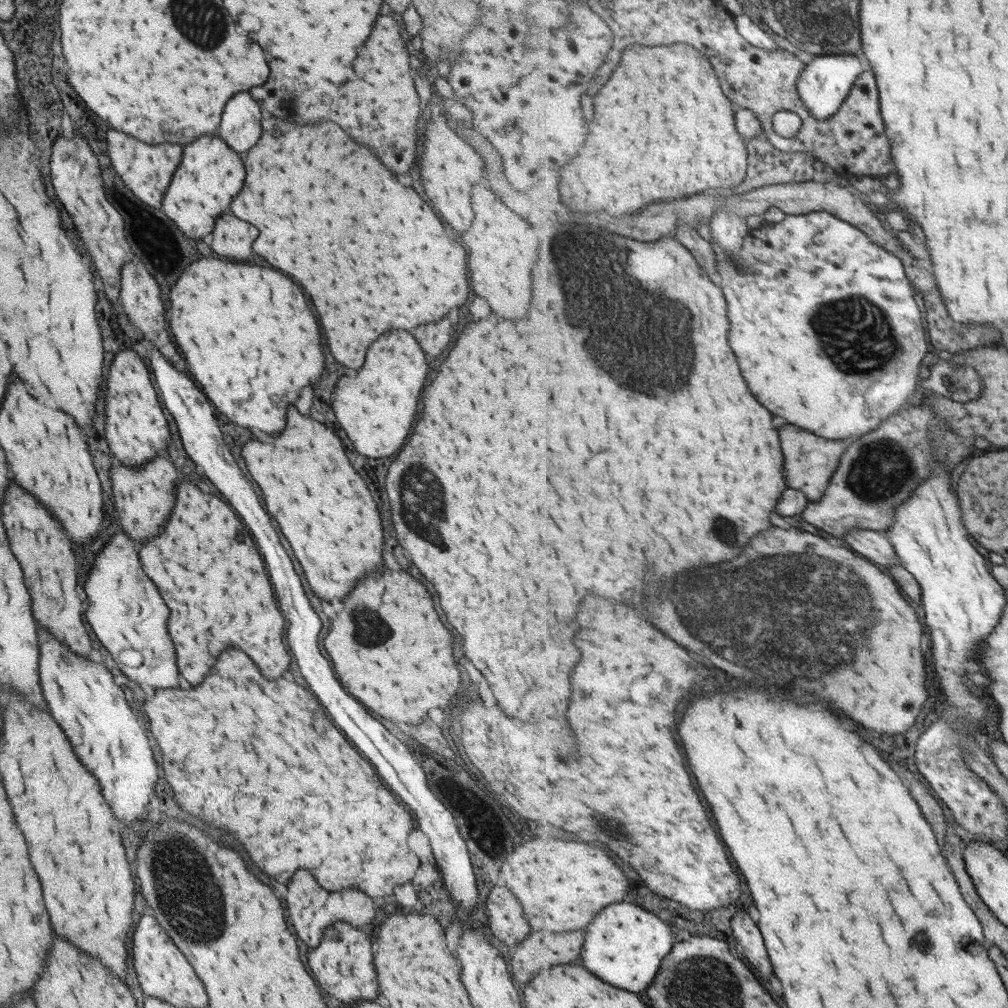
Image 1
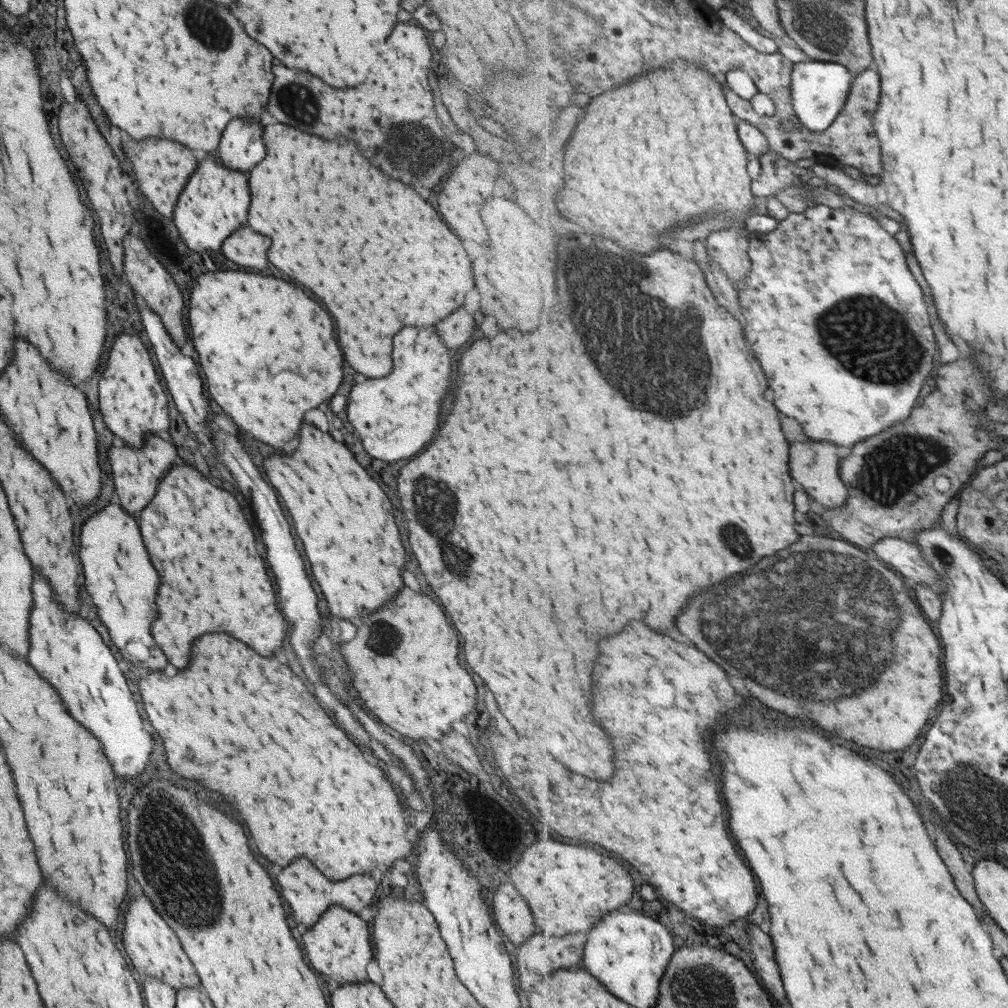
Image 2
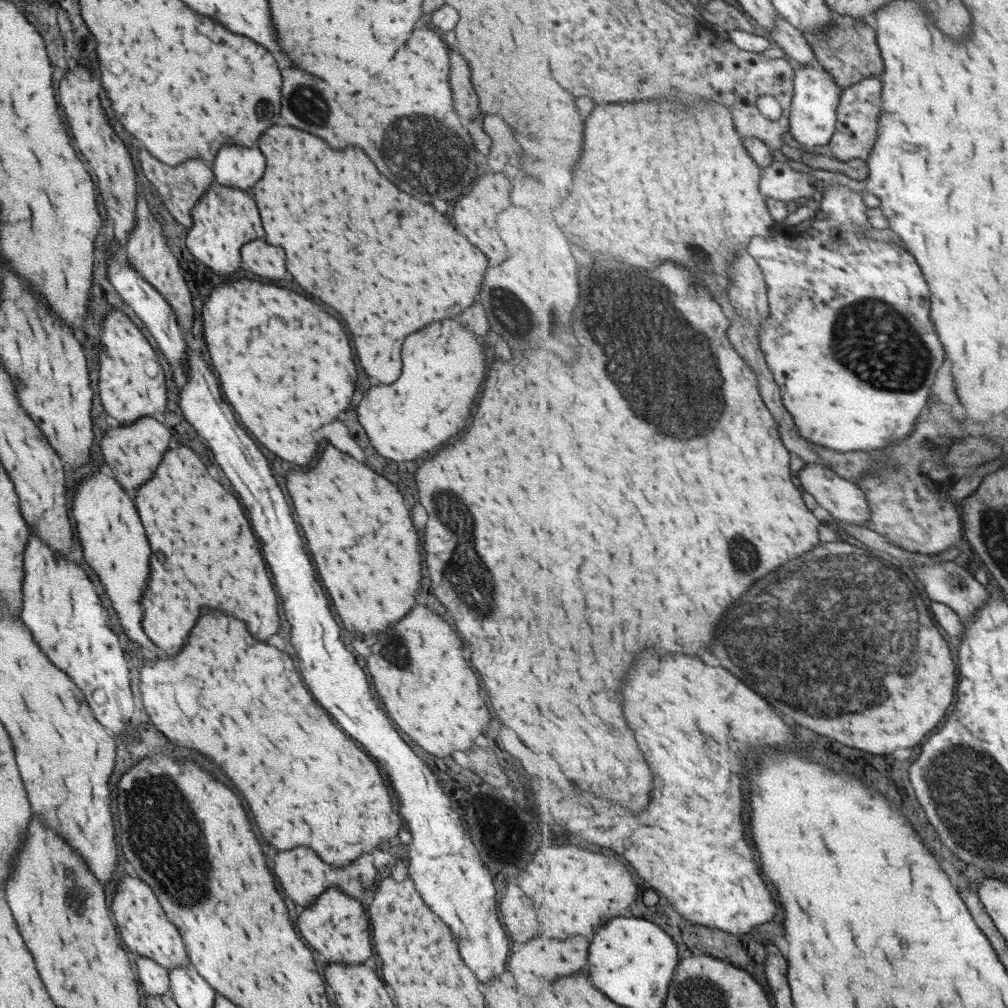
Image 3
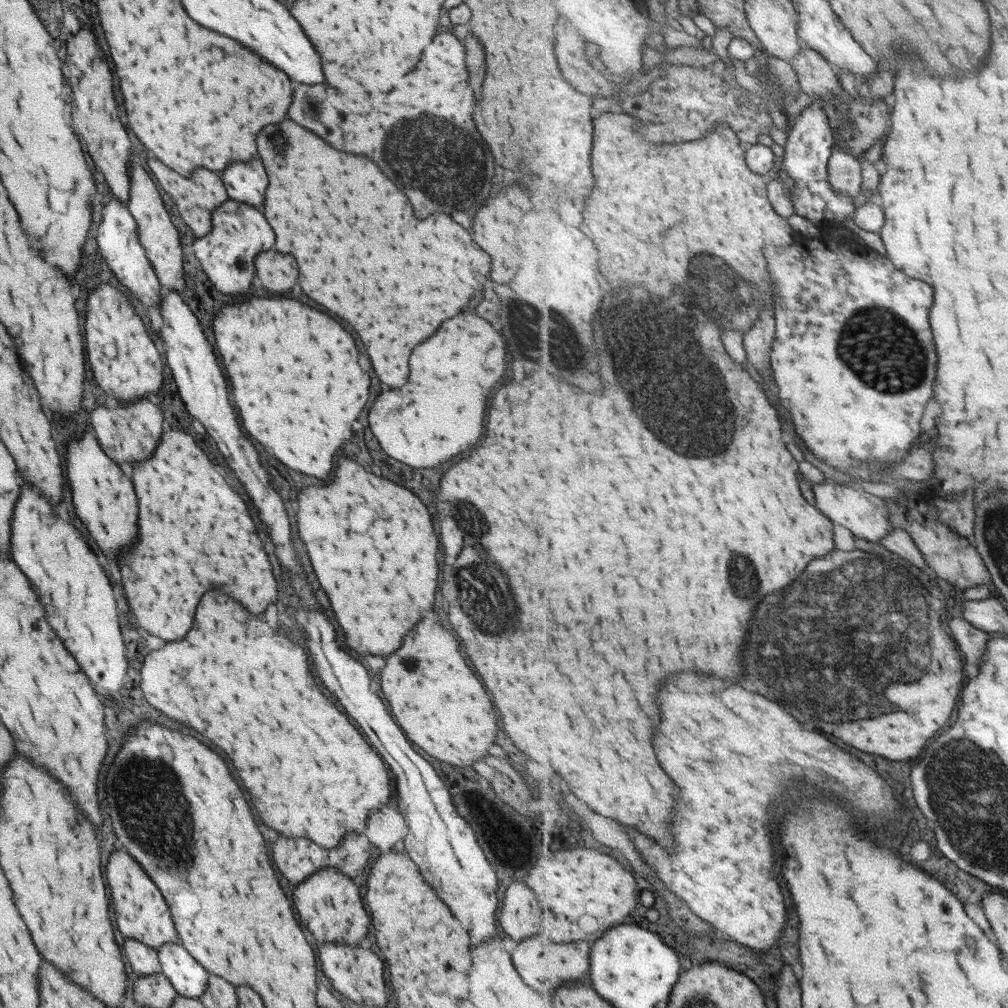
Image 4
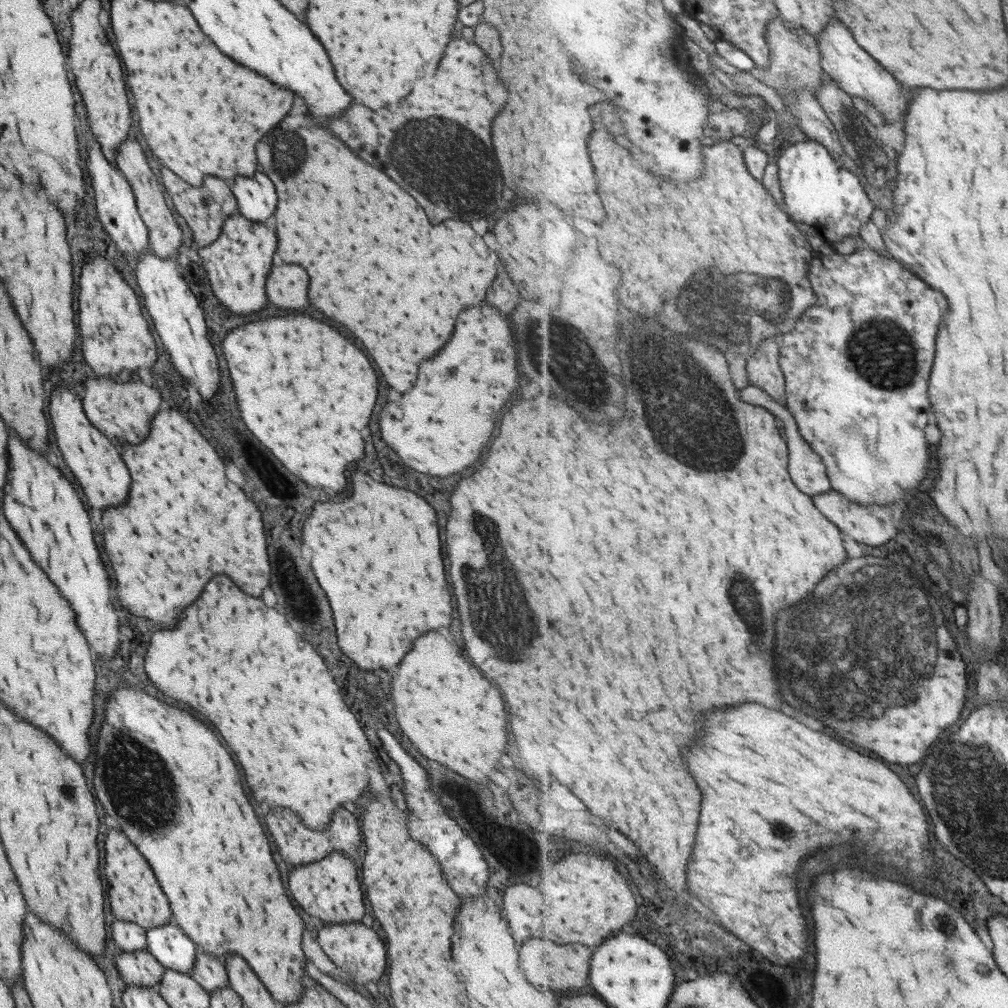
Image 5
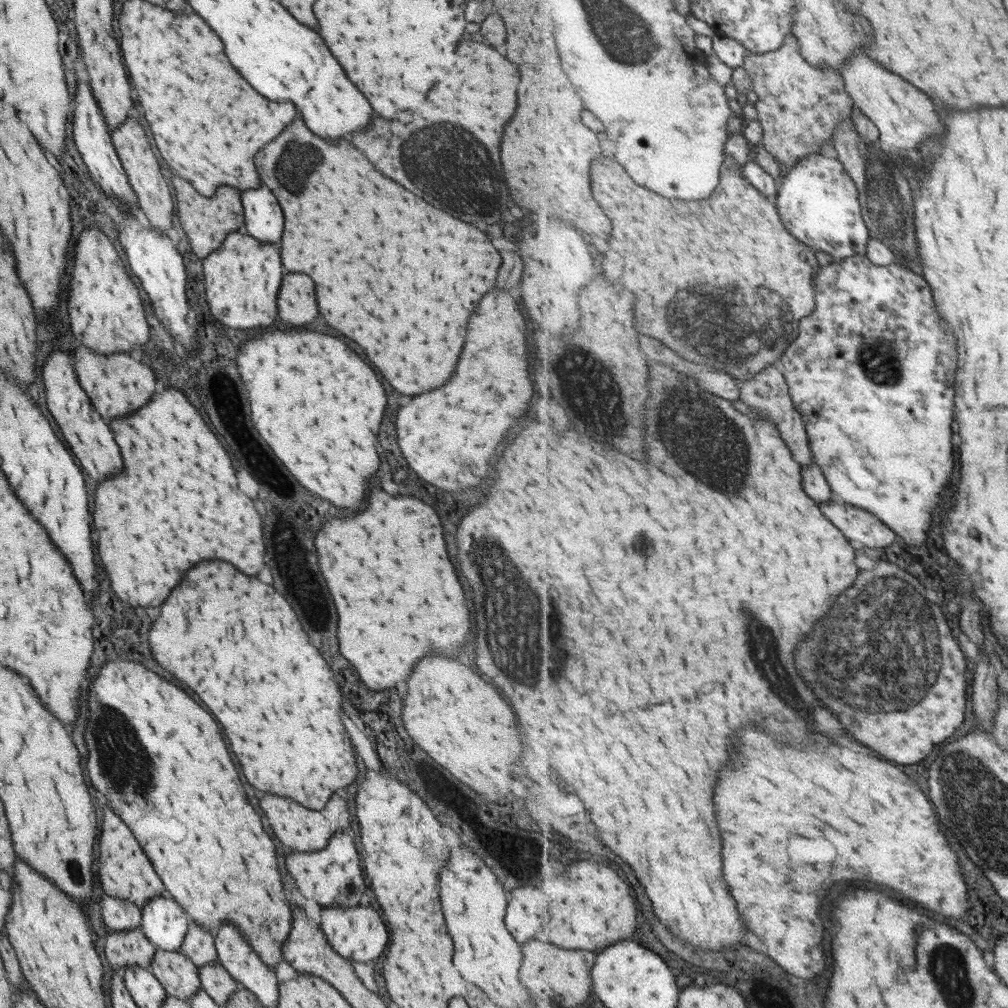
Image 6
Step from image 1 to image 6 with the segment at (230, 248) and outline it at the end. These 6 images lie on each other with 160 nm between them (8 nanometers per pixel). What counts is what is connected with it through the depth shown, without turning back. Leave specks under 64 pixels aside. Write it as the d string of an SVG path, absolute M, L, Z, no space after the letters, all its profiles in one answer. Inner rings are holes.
M285 274L277 294L277 314L285 324L303 326L317 316L313 282L305 274Z

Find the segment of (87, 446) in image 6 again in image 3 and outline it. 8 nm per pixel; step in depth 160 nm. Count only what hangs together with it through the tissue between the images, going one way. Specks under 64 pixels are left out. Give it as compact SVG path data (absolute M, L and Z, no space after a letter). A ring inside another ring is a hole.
M104 465L91 477L77 480L76 483L71 514L75 519L75 530L79 535L83 558L93 570L105 596L109 598L109 606L115 610L125 636L149 650L155 659L155 645L147 638L141 624L143 613L139 598L149 576L149 546L139 524L135 506L131 504L129 496L123 494L120 485Z

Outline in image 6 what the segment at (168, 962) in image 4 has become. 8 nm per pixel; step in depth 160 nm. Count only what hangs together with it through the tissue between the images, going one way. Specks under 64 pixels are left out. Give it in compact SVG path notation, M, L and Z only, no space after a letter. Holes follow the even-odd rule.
M164 891L146 900L140 911L143 936L156 948L178 952L190 923L180 905Z

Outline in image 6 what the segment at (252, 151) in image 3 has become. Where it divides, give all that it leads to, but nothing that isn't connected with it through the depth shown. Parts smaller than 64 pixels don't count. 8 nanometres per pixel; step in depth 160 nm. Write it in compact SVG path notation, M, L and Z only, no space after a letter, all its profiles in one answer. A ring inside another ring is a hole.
M269 188L247 189L240 193L242 206L242 231L261 242L279 242L283 218L279 204L275 202Z

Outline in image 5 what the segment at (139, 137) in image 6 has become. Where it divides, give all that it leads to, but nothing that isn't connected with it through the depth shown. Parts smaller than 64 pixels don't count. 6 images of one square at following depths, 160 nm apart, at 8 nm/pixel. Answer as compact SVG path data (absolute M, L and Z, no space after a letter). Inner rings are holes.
M122 140L118 148L116 149L115 167L122 173L124 179L129 184L135 206L143 224L146 226L148 232L148 246L155 256L160 258L170 258L177 255L177 248L181 244L181 231L179 226L175 223L175 218L171 210L165 204L163 199L163 190L157 183L153 172L147 166L145 162L145 156L139 148L139 144L135 140Z

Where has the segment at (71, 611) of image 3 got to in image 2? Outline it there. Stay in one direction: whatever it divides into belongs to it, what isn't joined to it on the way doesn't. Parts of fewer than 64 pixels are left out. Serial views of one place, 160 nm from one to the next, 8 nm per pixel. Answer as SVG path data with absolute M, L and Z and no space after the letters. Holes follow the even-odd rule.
M40 572L32 573L32 599L33 604L29 611L29 652L27 660L35 668L35 672L47 680L55 692L59 694L69 716L77 720L83 728L99 741L102 753L108 760L112 773L116 780L124 778L131 779L143 772L147 766L147 758L151 752L151 735L143 730L141 718L135 709L135 703L131 697L129 686L119 668L117 661L105 642L99 637L99 633L87 623L87 621L75 612L65 612L62 606L54 600L53 589L48 585L47 579Z

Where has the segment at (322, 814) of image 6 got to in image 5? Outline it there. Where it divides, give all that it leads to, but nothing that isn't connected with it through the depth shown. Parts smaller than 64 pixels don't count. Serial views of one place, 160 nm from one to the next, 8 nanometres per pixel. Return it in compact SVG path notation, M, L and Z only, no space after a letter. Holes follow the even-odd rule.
M277 808L277 810L269 812L265 820L267 820L265 822L267 824L267 832L273 838L273 842L277 846L277 852L281 854L281 858L285 862L289 862L293 866L317 862L334 850L343 852L345 856L354 858L362 842L362 836L359 834L359 826L357 826L357 821L353 818L353 814L347 812L347 810L341 810L341 808L333 812L333 820L331 820L331 824L325 830L307 830L295 818L295 814L291 814L285 808Z

